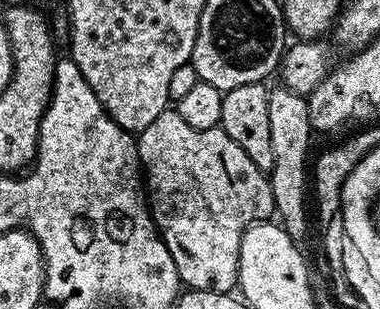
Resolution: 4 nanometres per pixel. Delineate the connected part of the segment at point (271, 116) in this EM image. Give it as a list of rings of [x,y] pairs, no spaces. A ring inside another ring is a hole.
[[[281,85],[275,86],[270,91],[270,100],[268,101],[268,126],[272,132],[272,161],[274,168],[268,172],[274,206],[276,208],[277,218],[281,226],[286,228],[286,232],[291,237],[299,237],[306,231],[306,193],[308,197],[308,163],[306,167],[306,158],[310,155],[310,135],[312,128],[310,126],[310,105],[303,96],[292,93]]]

